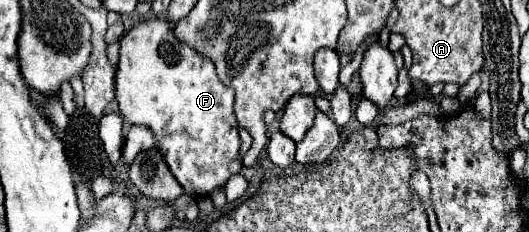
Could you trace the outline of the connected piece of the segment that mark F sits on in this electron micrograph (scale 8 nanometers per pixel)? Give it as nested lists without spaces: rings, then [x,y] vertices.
[[[150,18],[134,24],[120,40],[120,58],[116,68],[116,100],[120,114],[130,124],[148,126],[156,134],[156,146],[164,154],[172,174],[182,184],[184,192],[206,196],[210,190],[220,188],[226,180],[240,172],[238,158],[238,122],[234,116],[234,90],[228,90],[216,74],[214,64],[180,42],[172,28],[166,28],[164,18]]]

